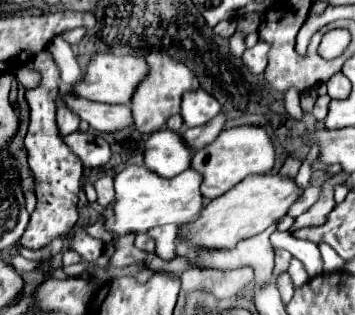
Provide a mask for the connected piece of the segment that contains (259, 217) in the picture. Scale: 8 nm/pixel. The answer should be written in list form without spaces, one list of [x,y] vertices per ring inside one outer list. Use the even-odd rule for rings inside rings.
[[[250,174],[240,182],[240,186],[228,190],[228,194],[214,198],[208,202],[208,206],[202,210],[200,218],[180,226],[180,234],[192,244],[204,246],[204,248],[232,248],[240,240],[256,236],[264,232],[268,226],[282,220],[290,206],[302,196],[304,186],[296,184],[290,176],[280,174]]]

